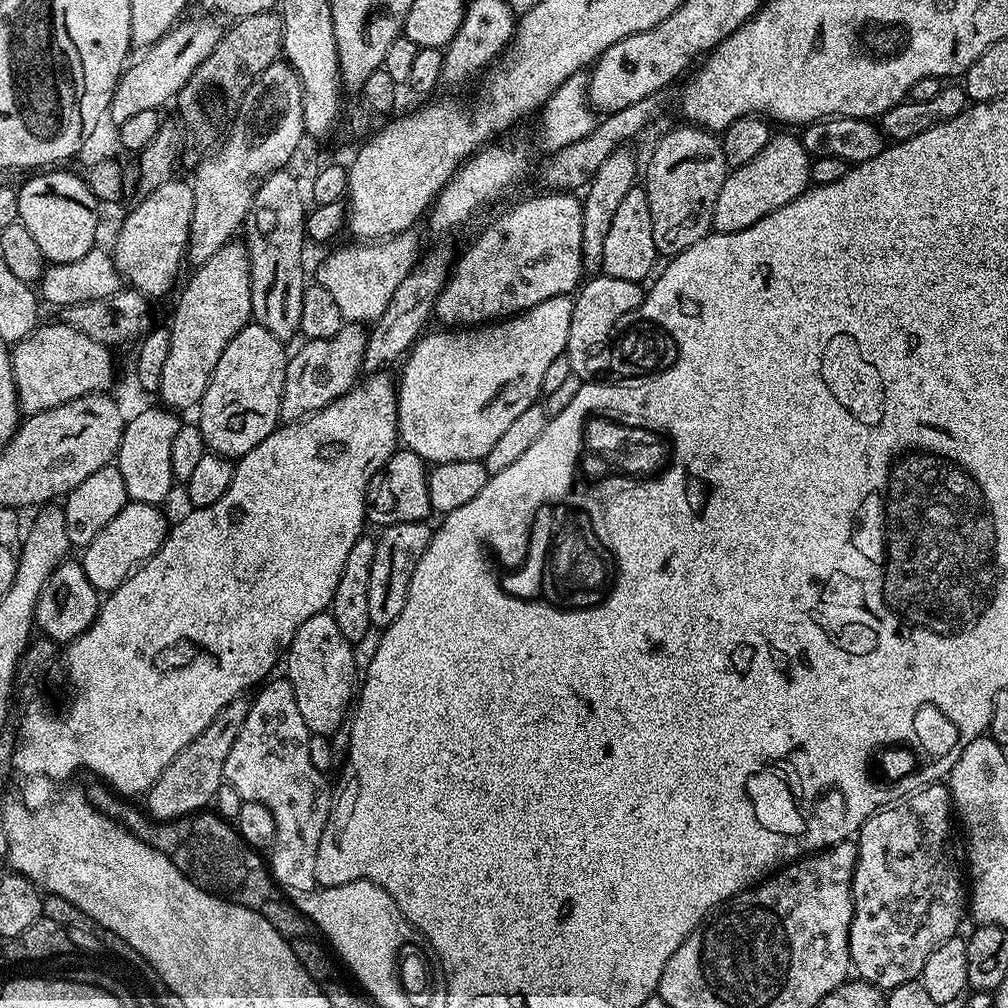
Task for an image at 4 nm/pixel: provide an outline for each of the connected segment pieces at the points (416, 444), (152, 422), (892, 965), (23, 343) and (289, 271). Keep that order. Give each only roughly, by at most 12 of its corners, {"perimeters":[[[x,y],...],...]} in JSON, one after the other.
{"perimeters":[[[571,295],[429,331],[396,389],[399,443],[483,460],[568,347]],[[148,408],[124,425],[115,467],[129,501],[163,505],[182,423]],[[947,783],[861,826],[850,958],[891,990],[961,931]],[[63,322],[11,345],[25,417],[116,376],[113,349]],[[281,170],[242,225],[252,320],[301,331],[306,196]]]}

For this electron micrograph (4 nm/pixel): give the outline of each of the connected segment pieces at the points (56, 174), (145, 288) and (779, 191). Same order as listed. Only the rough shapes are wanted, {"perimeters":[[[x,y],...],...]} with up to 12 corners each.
{"perimeters":[[[32,174],[19,223],[45,261],[97,247],[98,201],[83,175]],[[173,178],[125,218],[110,251],[147,298],[185,267],[194,194]],[[799,135],[729,171],[712,215],[746,230],[810,187]]]}

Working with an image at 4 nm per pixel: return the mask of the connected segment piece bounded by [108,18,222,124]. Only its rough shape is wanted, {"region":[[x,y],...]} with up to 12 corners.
{"region":[[219,19],[177,23],[120,73],[108,111],[160,110],[210,58]]}

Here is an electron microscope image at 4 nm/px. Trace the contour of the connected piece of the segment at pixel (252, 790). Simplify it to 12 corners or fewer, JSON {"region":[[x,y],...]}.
{"region":[[287,678],[269,679],[226,757],[274,814],[275,883],[315,892],[334,788],[310,762]]}

